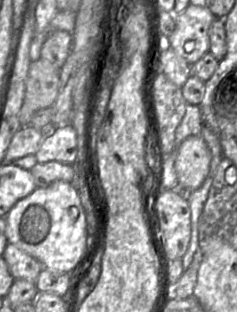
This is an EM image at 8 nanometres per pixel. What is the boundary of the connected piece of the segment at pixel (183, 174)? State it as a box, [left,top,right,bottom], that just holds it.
[175,135,212,192]

